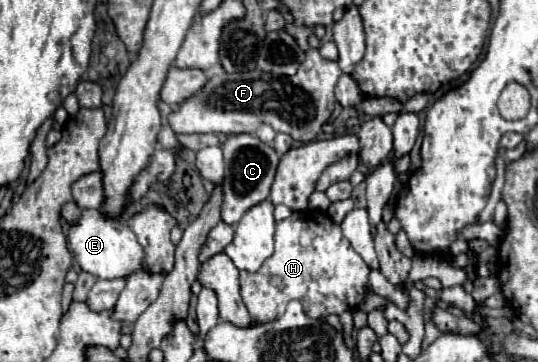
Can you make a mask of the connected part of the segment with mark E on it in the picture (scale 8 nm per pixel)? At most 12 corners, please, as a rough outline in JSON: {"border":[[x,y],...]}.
{"border":[[99,208],[71,224],[81,270],[103,280],[145,270],[145,252],[123,220]]}

